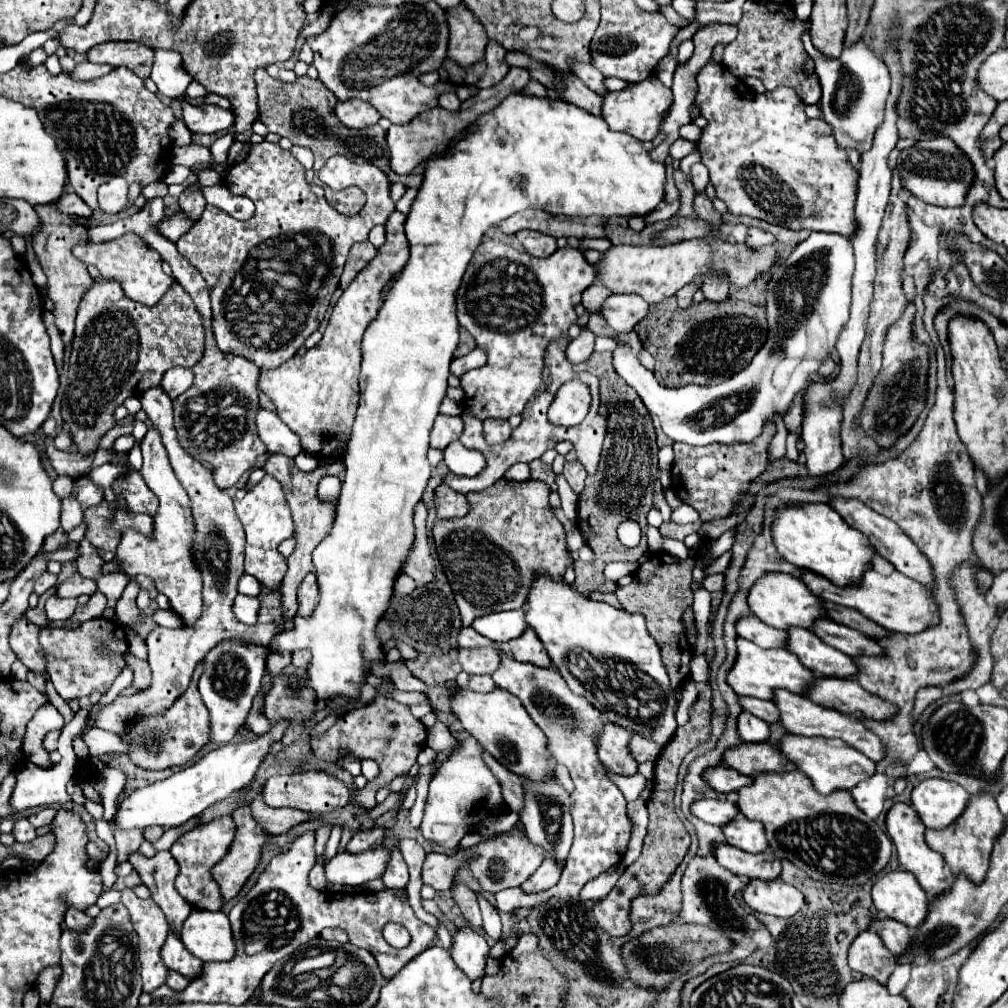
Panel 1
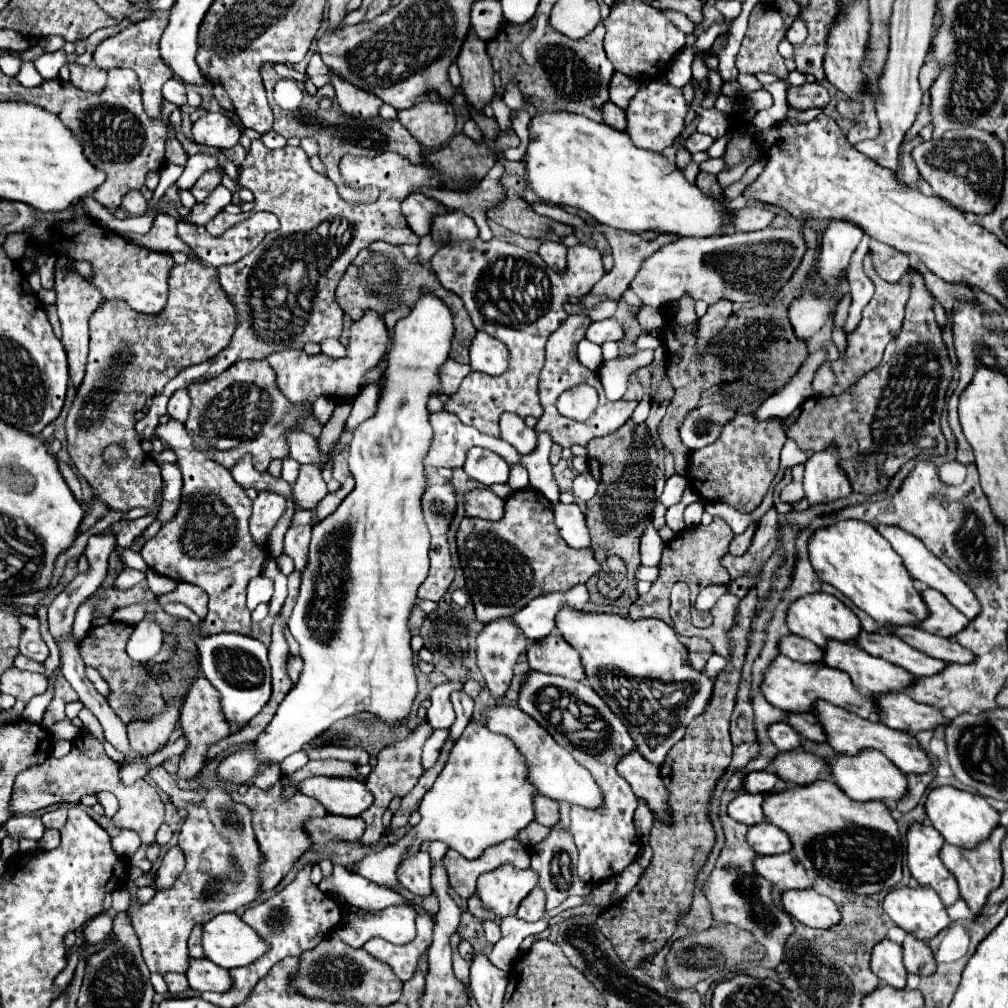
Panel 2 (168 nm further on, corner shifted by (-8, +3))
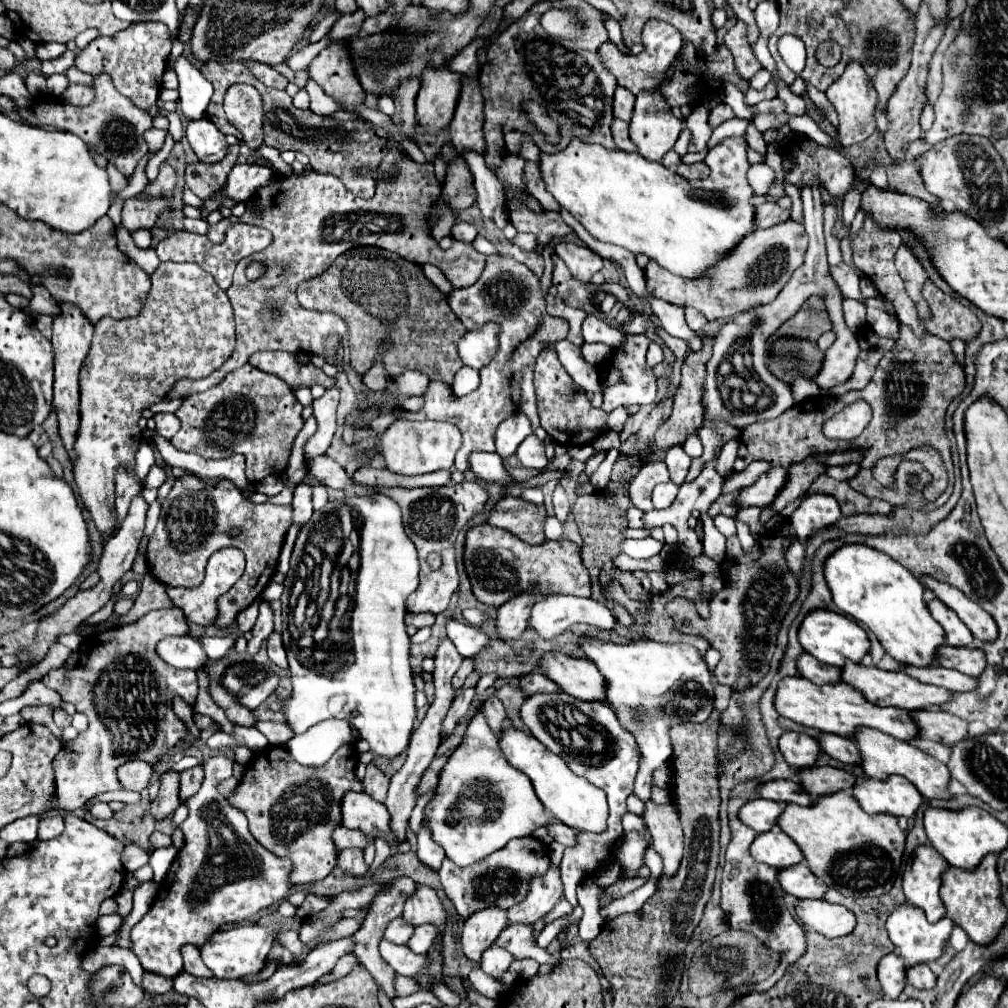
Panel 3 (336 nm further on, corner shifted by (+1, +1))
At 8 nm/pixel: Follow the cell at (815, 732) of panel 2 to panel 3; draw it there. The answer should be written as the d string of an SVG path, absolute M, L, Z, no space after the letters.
M820 733L818 745L824 753L828 753L834 759L840 759L842 763L850 763L850 765L858 763L858 749L856 749L854 741L848 737L840 737L840 735L832 735L832 733Z

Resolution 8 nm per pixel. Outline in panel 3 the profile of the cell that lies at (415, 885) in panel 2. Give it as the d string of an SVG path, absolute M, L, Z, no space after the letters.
M420 883L416 885L414 895L410 895L410 899L406 899L402 917L412 925L432 923L436 927L444 927L444 923L446 923L446 913L444 913L442 903L436 897L436 891L426 885L420 885Z

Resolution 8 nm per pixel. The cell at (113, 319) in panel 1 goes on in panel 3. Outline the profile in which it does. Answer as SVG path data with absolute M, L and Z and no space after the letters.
M174 261L160 263L152 273L152 289L140 315L130 319L102 317L94 325L94 339L80 371L80 427L74 441L76 457L72 459L72 471L80 499L102 535L116 523L114 475L118 473L118 467L126 467L126 471L138 479L134 463L142 441L142 431L138 427L142 409L158 403L172 389L174 381L182 377L202 379L218 369L234 351L234 335L234 311L226 291L222 291L218 283L214 283L214 277L202 271L196 263Z

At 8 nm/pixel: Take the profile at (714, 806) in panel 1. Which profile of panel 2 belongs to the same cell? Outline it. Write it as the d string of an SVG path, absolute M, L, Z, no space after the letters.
M741 793L731 805L729 805L729 815L745 825L757 825L765 821L763 815L763 795L751 795L751 793Z

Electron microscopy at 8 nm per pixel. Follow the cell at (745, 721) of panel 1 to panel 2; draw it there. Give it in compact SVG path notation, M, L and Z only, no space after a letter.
M773 723L769 727L769 735L779 751L801 749L801 735L787 723Z

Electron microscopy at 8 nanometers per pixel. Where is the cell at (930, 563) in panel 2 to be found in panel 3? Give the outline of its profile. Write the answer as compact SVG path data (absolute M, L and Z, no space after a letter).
M918 575L918 581L924 587L932 589L934 595L940 601L944 601L960 617L960 621L972 631L972 635L976 639L980 639L980 641L986 641L986 639L992 641L998 635L994 619L978 603L974 603L972 599L968 599L966 595L962 595L962 591L958 591L954 585L936 581L932 575Z

